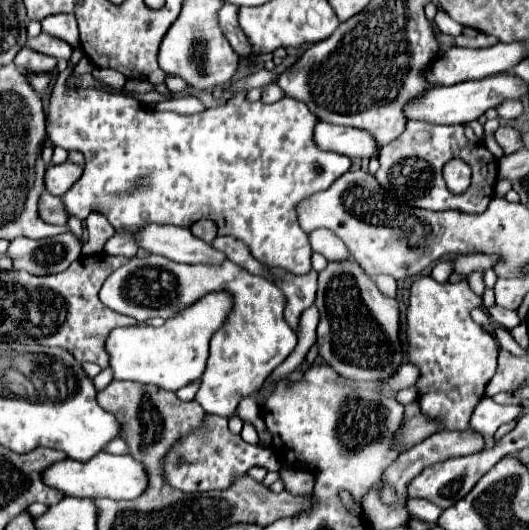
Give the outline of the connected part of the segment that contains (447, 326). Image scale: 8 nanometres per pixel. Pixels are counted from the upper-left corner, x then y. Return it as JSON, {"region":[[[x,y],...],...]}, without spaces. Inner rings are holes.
{"region":[[[418,277],[410,287],[410,299],[406,307],[406,357],[408,363],[420,369],[420,377],[414,385],[418,391],[420,411],[424,413],[424,417],[438,421],[442,425],[442,431],[472,431],[470,415],[478,401],[484,397],[486,383],[496,371],[498,343],[488,331],[472,321],[470,309],[474,307],[482,307],[482,297],[470,289],[466,279],[456,283],[448,281],[442,285],[432,277]]]}

